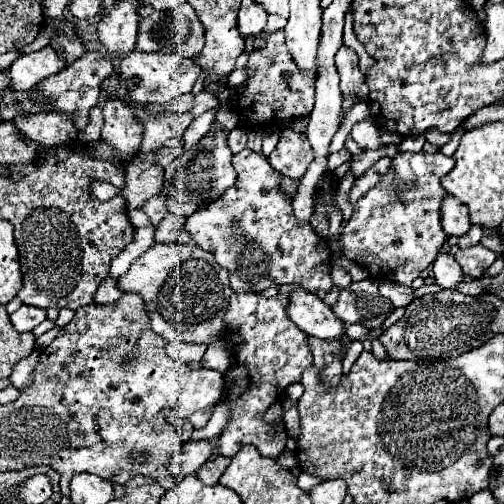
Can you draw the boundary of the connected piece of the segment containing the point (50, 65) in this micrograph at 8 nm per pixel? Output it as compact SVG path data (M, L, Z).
M44 47L36 53L20 55L8 69L8 77L12 77L12 89L28 91L32 85L48 79L50 75L62 71L66 67L64 57L60 57L52 47Z

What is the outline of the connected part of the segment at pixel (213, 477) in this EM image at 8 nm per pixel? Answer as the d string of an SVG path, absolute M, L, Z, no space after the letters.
M222 455L212 457L210 461L206 461L206 463L200 467L200 471L196 473L196 477L198 477L202 483L206 483L206 485L214 485L214 483L218 483L220 475L224 473L224 469L226 469L228 465L230 465L230 459L228 459L228 457L222 457Z

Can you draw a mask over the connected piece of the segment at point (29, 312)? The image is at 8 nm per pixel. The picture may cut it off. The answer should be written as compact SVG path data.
M22 305L18 311L14 311L10 315L10 321L14 325L14 329L18 333L26 333L32 331L36 325L40 325L46 319L46 311L44 309L36 309L30 305Z

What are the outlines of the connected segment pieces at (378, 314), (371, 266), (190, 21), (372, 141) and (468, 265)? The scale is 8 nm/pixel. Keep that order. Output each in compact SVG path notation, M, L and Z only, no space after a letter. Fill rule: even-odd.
M364 279L340 289L338 301L330 307L342 321L362 323L368 329L378 329L394 311L392 303L378 293L378 283Z
M440 151L397 154L378 185L356 201L352 219L342 233L344 255L362 265L372 279L410 285L434 263L448 237L440 223L440 207L448 193L442 189L440 181L452 169L454 159Z
M140 3L138 9L142 21L140 21L140 33L136 41L138 51L162 51L162 53L184 53L184 57L194 59L202 47L204 47L204 27L192 9L192 5L184 3L178 11L154 11L152 7Z
M372 121L356 123L351 130L351 136L362 149L382 149L384 147L380 139L380 131Z
M474 245L474 247L468 247L468 249L460 249L456 253L456 261L460 263L462 271L472 277L472 279L480 279L488 267L496 261L496 253L482 247L482 245Z

